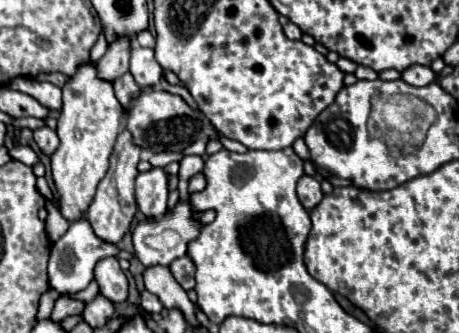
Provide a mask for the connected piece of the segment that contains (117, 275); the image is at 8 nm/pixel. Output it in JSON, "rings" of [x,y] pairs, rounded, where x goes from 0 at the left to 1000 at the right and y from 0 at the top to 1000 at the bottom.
{"rings":[[[222,775],[205,805],[205,841],[218,859],[218,883],[244,907],[270,907],[279,895],[279,841],[253,775]]]}

